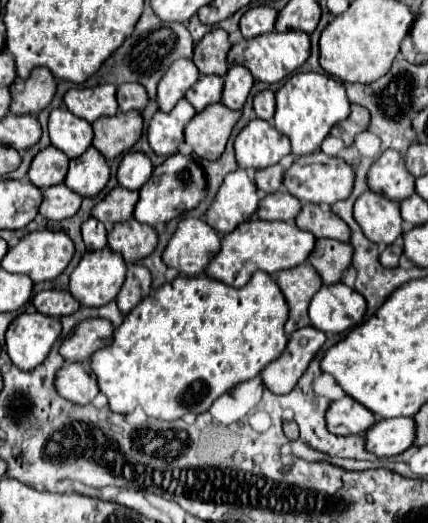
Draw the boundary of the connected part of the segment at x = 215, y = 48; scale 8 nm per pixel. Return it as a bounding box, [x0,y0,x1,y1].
[194,28,232,76]

